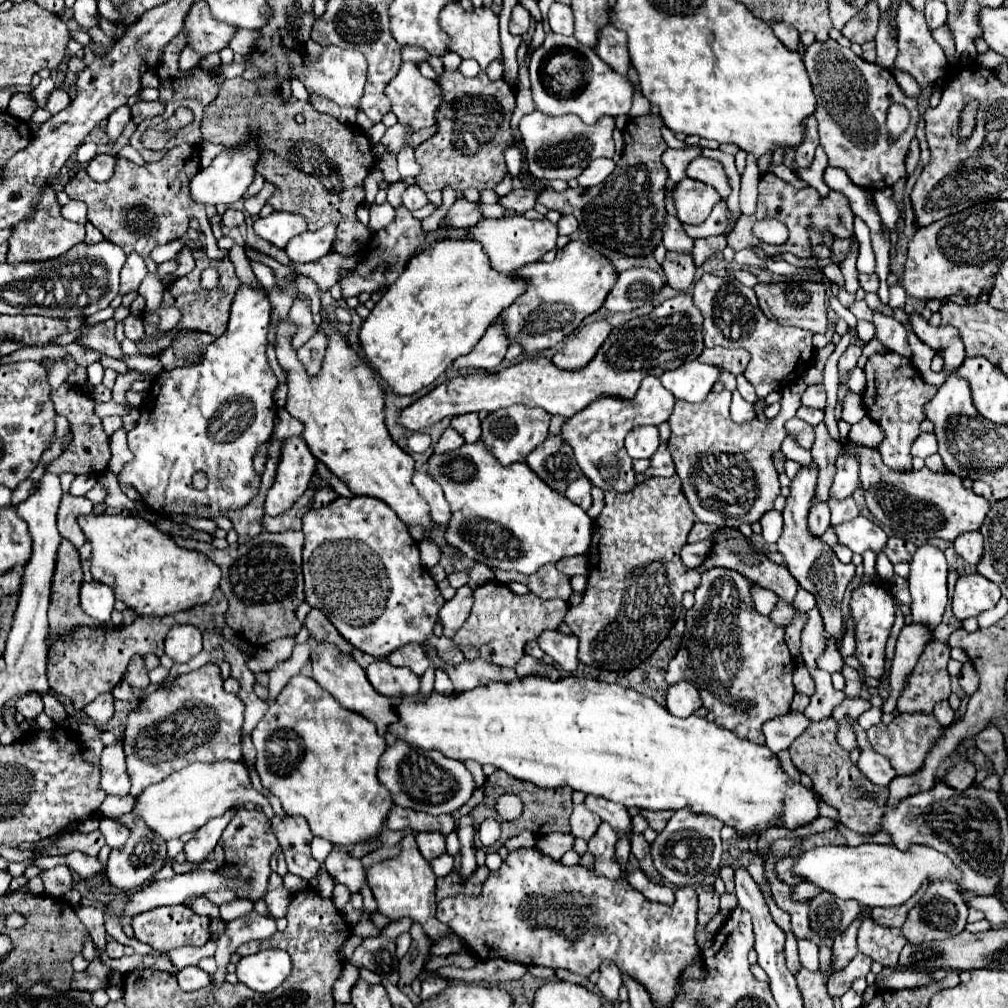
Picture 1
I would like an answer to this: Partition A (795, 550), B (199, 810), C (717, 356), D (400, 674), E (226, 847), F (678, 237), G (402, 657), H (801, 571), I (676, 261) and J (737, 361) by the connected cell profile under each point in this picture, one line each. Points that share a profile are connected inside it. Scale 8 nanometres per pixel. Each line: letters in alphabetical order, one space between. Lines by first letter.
A H
B
C J
D
E
F
G
I

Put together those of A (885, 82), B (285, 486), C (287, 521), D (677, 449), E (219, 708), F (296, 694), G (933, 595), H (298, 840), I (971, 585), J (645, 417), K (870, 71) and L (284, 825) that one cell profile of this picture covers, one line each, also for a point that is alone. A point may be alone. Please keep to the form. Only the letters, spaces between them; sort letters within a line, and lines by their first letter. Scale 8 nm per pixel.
A K
B
C
D
E
F
G
H L
I
J

